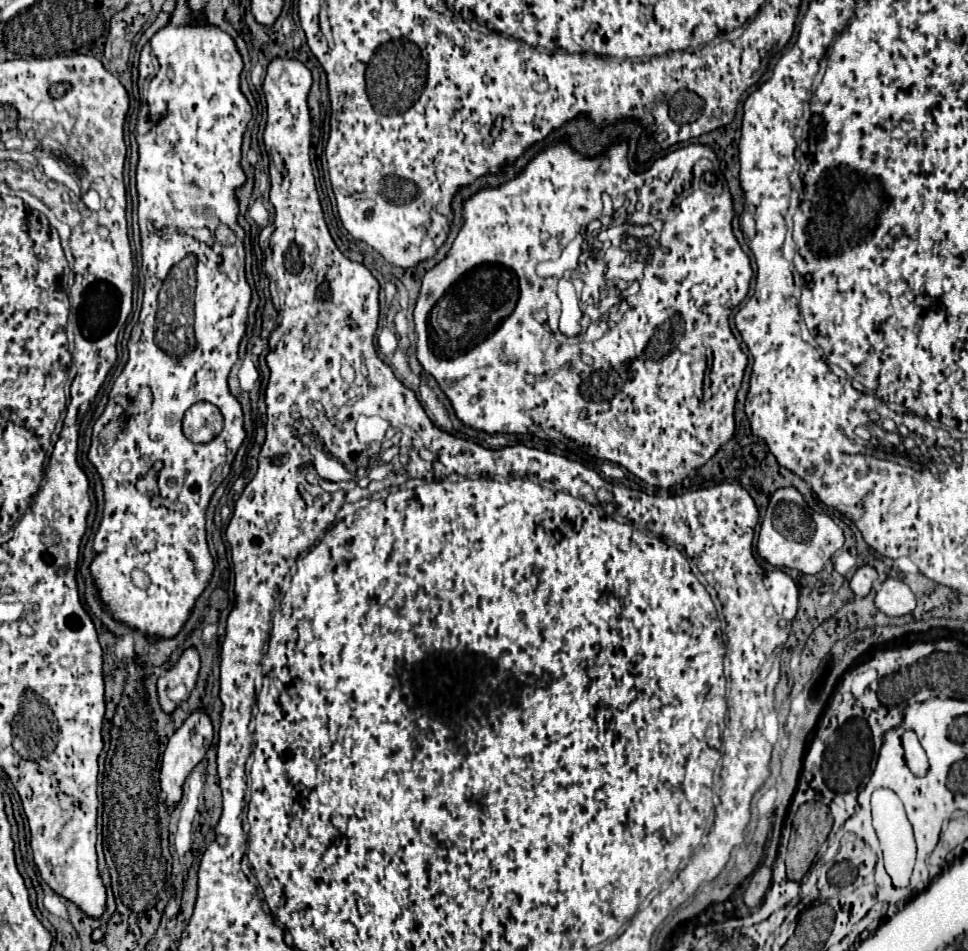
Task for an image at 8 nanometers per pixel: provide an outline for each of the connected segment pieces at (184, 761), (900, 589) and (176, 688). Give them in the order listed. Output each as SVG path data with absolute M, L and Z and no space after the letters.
M204 709L192 711L186 717L186 721L170 737L166 751L162 755L162 769L160 769L160 787L162 787L162 793L166 795L166 807L176 807L176 803L182 799L182 785L184 785L188 773L204 759L204 755L212 743L212 737L214 737L212 721Z
M888 577L876 591L876 607L890 617L900 617L916 607L916 597L904 581Z
M188 647L180 653L176 665L170 667L166 673L162 673L162 677L158 679L158 697L166 713L174 711L188 699L196 683L198 671L200 671L198 651L196 647Z

